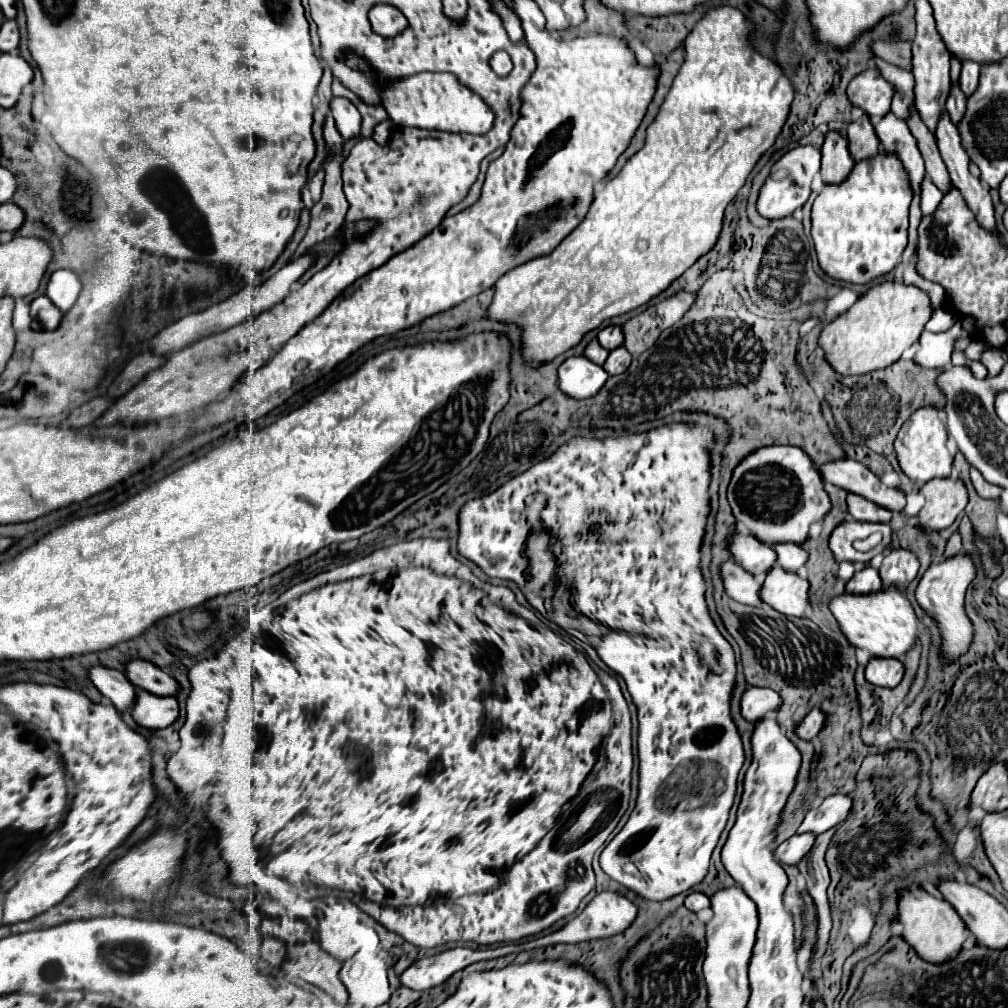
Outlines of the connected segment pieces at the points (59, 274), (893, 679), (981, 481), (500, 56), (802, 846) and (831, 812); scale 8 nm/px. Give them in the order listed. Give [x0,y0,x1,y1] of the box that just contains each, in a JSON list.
[[46,269,80,311],[866,659,904,687],[970,467,1002,499],[489,51,512,77],[776,835,816,863],[798,793,852,835]]

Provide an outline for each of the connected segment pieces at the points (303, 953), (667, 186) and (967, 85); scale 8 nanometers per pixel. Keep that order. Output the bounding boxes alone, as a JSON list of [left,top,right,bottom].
[[280,941,348,1005],[488,7,792,367],[960,63,980,95]]

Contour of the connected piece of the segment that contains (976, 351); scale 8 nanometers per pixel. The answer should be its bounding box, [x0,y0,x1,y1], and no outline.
[965,339,990,360]

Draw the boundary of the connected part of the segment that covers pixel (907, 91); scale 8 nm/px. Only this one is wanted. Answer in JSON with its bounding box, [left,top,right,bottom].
[872,59,916,119]

